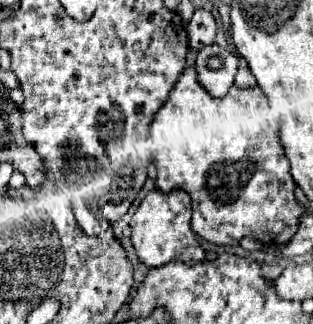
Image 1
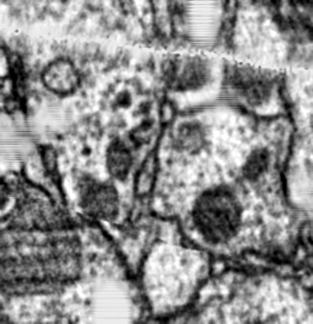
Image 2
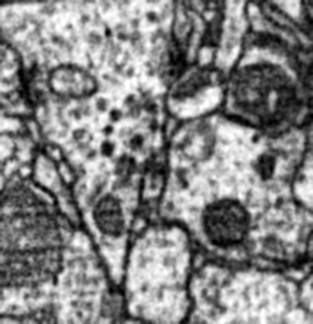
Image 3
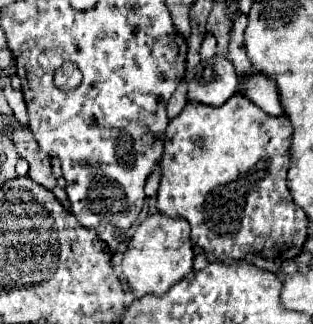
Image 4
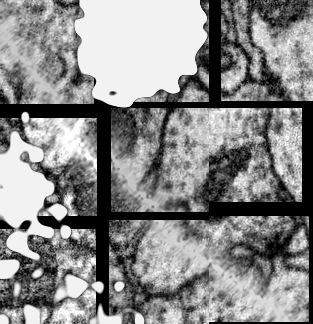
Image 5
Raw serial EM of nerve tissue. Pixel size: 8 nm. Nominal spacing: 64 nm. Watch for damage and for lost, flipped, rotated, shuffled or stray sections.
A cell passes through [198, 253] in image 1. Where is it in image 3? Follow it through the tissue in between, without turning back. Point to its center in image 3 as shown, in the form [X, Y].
[157, 268]

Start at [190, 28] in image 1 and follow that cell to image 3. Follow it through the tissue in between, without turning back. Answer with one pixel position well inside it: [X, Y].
[205, 58]

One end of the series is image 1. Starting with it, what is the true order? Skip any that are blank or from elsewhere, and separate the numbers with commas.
1, 5, 4, 2, 3

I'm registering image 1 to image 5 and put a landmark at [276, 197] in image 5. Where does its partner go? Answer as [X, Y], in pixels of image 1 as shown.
[296, 203]

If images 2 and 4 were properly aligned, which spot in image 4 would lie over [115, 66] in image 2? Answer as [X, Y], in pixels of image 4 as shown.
[122, 70]

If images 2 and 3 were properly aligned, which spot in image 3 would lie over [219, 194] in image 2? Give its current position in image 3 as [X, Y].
[226, 197]

